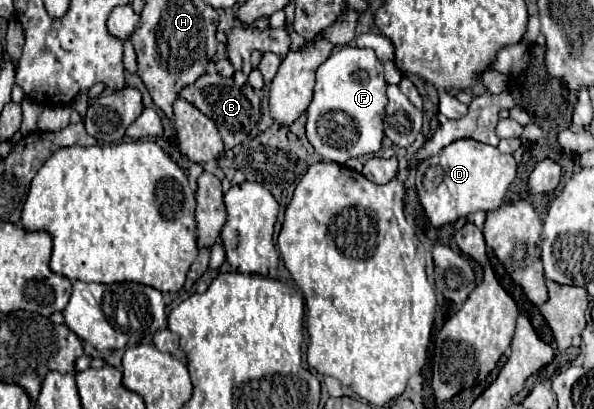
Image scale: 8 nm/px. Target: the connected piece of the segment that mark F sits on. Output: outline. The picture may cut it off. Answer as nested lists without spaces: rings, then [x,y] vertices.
[[[345,45],[317,69],[313,99],[307,107],[307,139],[315,151],[333,163],[371,155],[381,149],[383,115],[387,107],[383,63],[371,49]]]

